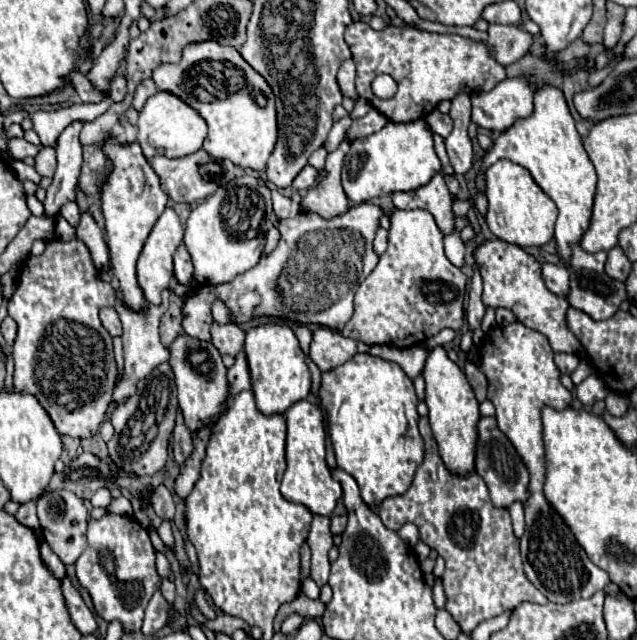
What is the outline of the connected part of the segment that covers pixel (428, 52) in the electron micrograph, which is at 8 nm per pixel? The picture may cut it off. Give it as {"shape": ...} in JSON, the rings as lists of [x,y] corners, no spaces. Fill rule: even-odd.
{"shape":[[[357,21],[347,27],[345,41],[357,65],[355,87],[359,97],[367,99],[389,121],[397,123],[427,117],[427,113],[431,113],[441,101],[453,99],[463,85],[471,85],[473,91],[487,91],[505,79],[505,69],[489,55],[483,43],[459,35],[439,35],[395,25],[375,31],[369,23]],[[381,73],[391,75],[399,87],[393,99],[383,101],[371,91],[371,81]]]}

